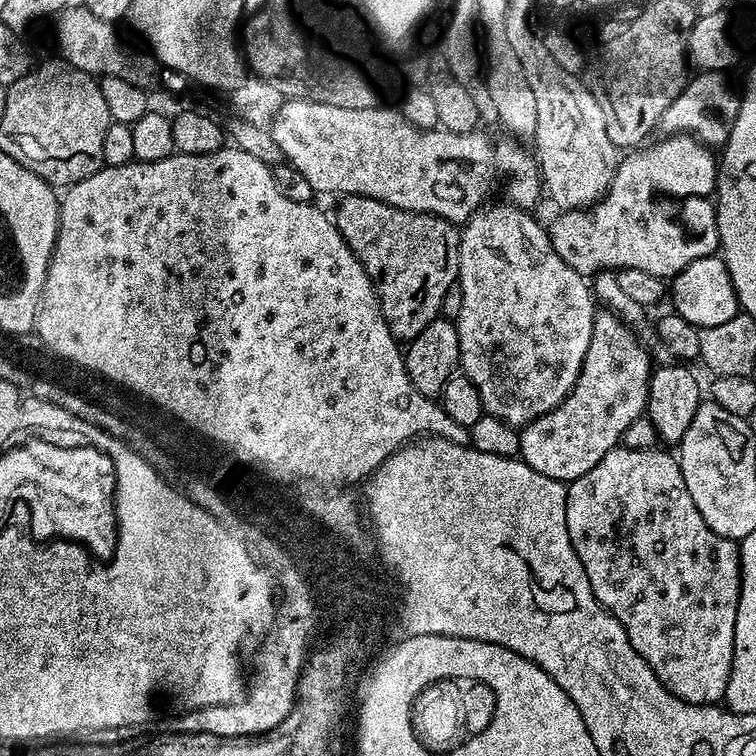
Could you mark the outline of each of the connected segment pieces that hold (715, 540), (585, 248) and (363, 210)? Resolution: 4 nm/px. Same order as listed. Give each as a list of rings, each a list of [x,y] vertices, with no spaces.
[[[614,447],[604,455],[602,462],[598,462],[598,466],[594,466],[594,470],[571,481],[567,485],[566,530],[570,534],[574,554],[578,554],[578,562],[582,562],[586,570],[586,578],[590,578],[590,590],[594,598],[617,620],[622,630],[626,630],[626,638],[630,638],[630,646],[647,662],[652,673],[662,682],[662,686],[691,704],[719,705],[726,694],[732,669],[734,626],[738,618],[740,601],[740,550],[737,541],[720,537],[706,524],[702,514],[698,514],[698,506],[694,506],[694,498],[690,498],[690,490],[686,490],[686,478],[682,478],[679,459],[673,453],[671,456],[668,452],[660,451],[659,447],[650,450]]]
[[[664,136],[660,138],[657,144],[637,147],[635,150],[629,151],[627,155],[619,161],[616,173],[613,176],[613,182],[606,189],[605,194],[591,207],[570,209],[561,211],[558,216],[554,217],[552,224],[547,225],[548,237],[554,246],[554,250],[558,254],[558,258],[562,258],[562,262],[566,262],[566,266],[570,266],[574,270],[578,270],[580,275],[585,278],[592,278],[597,272],[606,271],[608,269],[619,270],[621,268],[633,268],[634,270],[646,270],[649,274],[662,276],[665,278],[673,278],[680,271],[685,270],[690,263],[713,255],[719,249],[720,235],[718,234],[718,226],[716,225],[716,174],[718,171],[718,160],[714,155],[713,149],[708,145],[695,140],[693,136]]]
[[[344,194],[339,200],[340,205],[334,211],[337,230],[358,258],[358,262],[362,262],[393,336],[397,341],[411,342],[415,336],[422,334],[422,330],[426,330],[426,326],[430,326],[432,320],[441,315],[440,307],[446,290],[457,283],[460,275],[461,229],[441,216],[402,210],[369,196]]]

